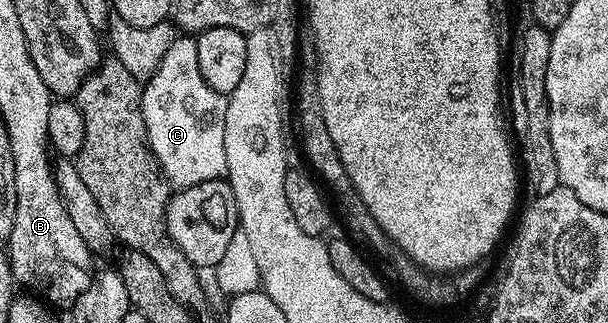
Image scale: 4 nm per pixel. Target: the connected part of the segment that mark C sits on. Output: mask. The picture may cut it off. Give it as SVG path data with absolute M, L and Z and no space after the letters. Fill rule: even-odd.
M176 36L161 64L143 86L143 115L147 144L159 162L164 178L172 187L184 190L193 184L220 181L227 173L225 156L225 108L227 99L202 78L197 60L197 42L191 36Z

